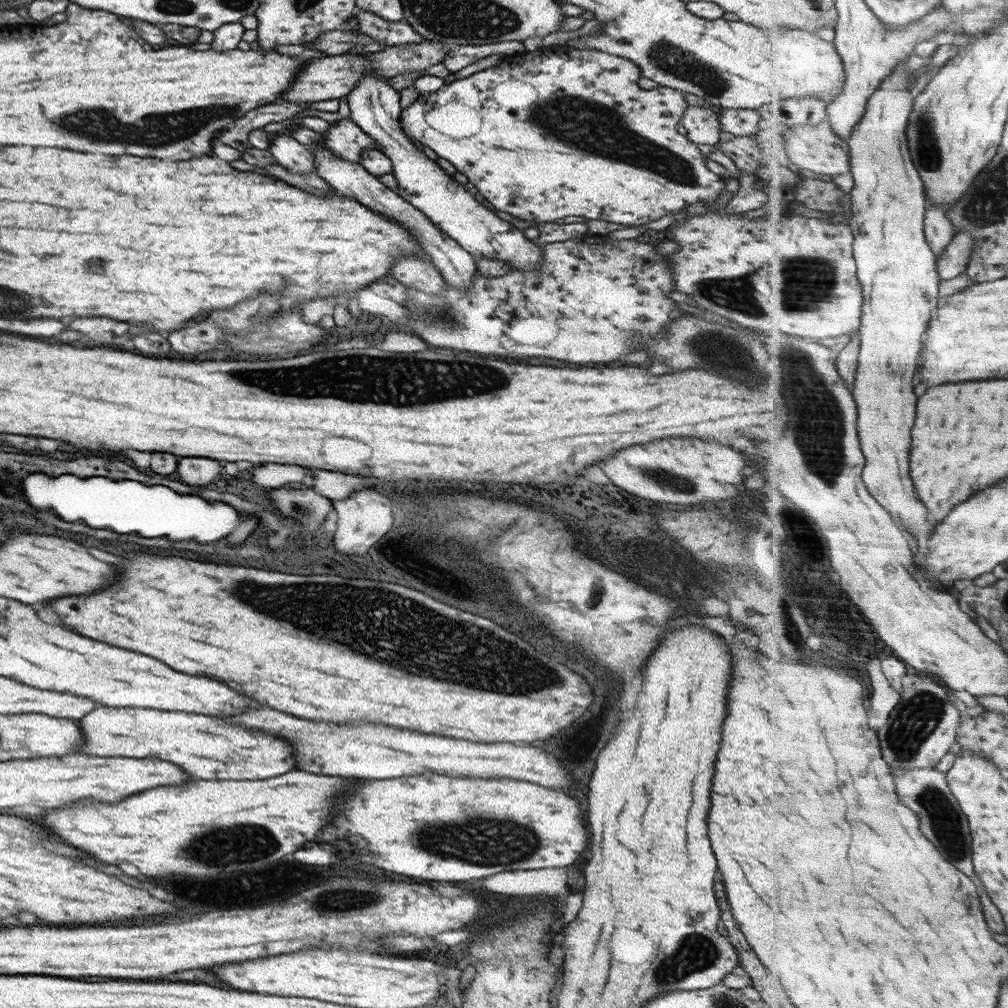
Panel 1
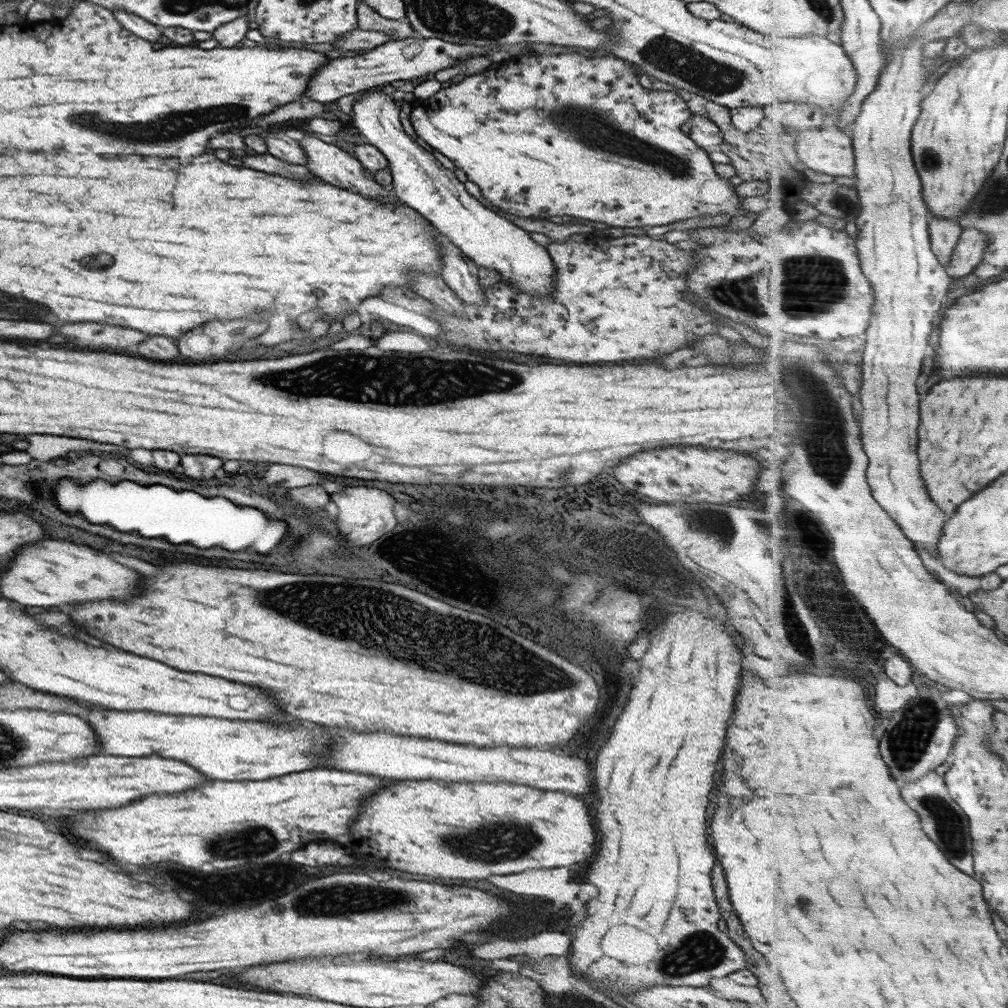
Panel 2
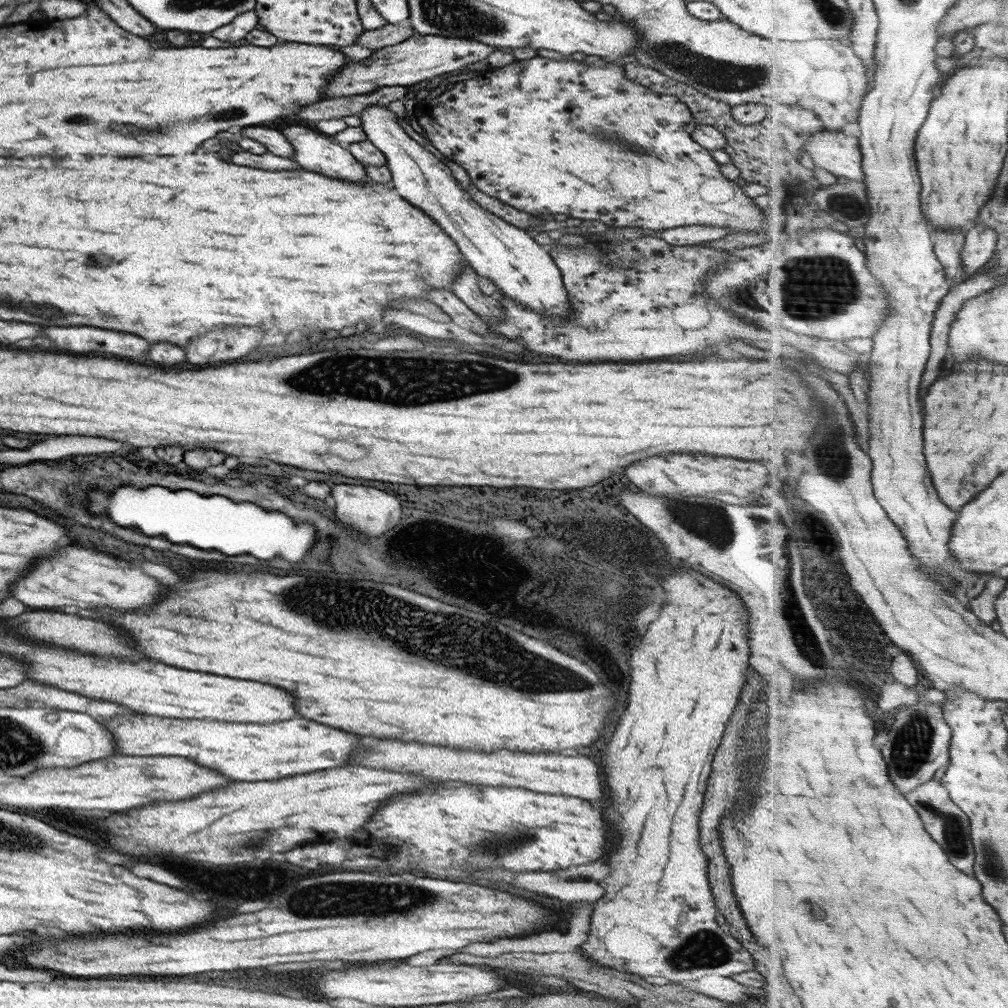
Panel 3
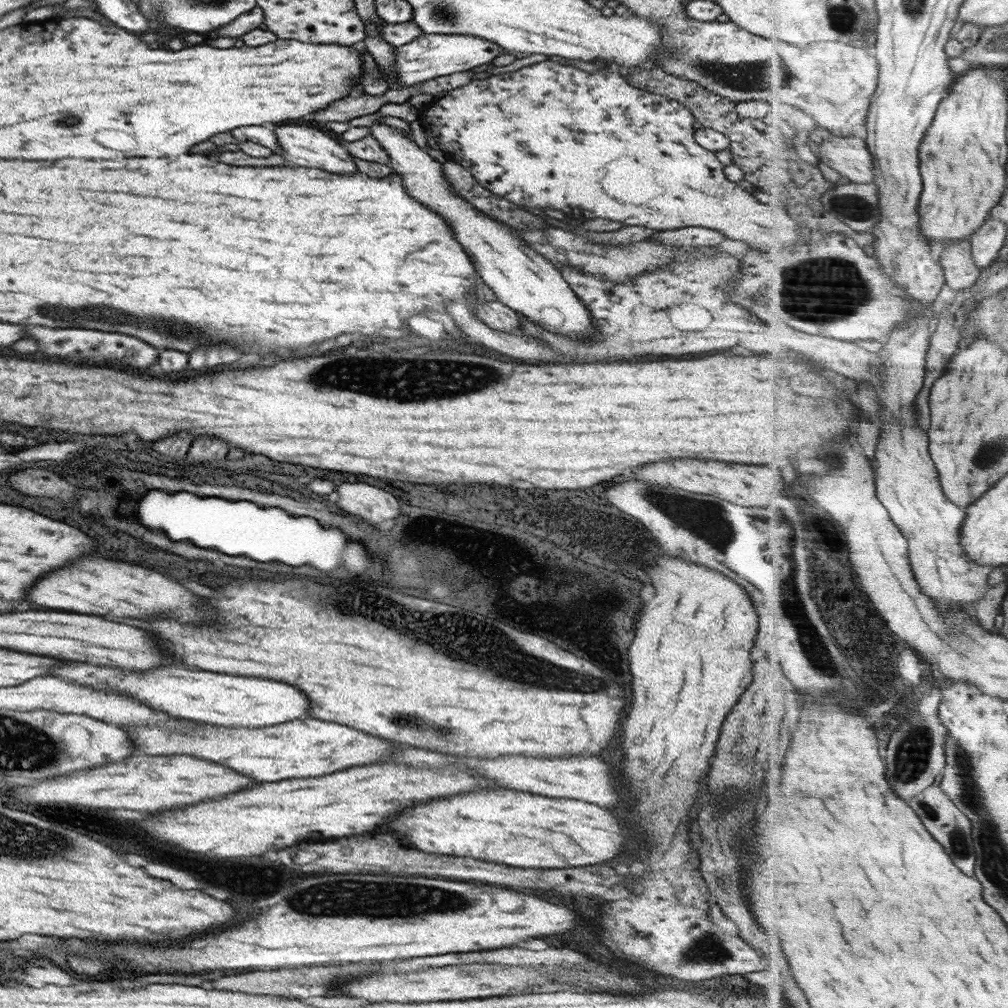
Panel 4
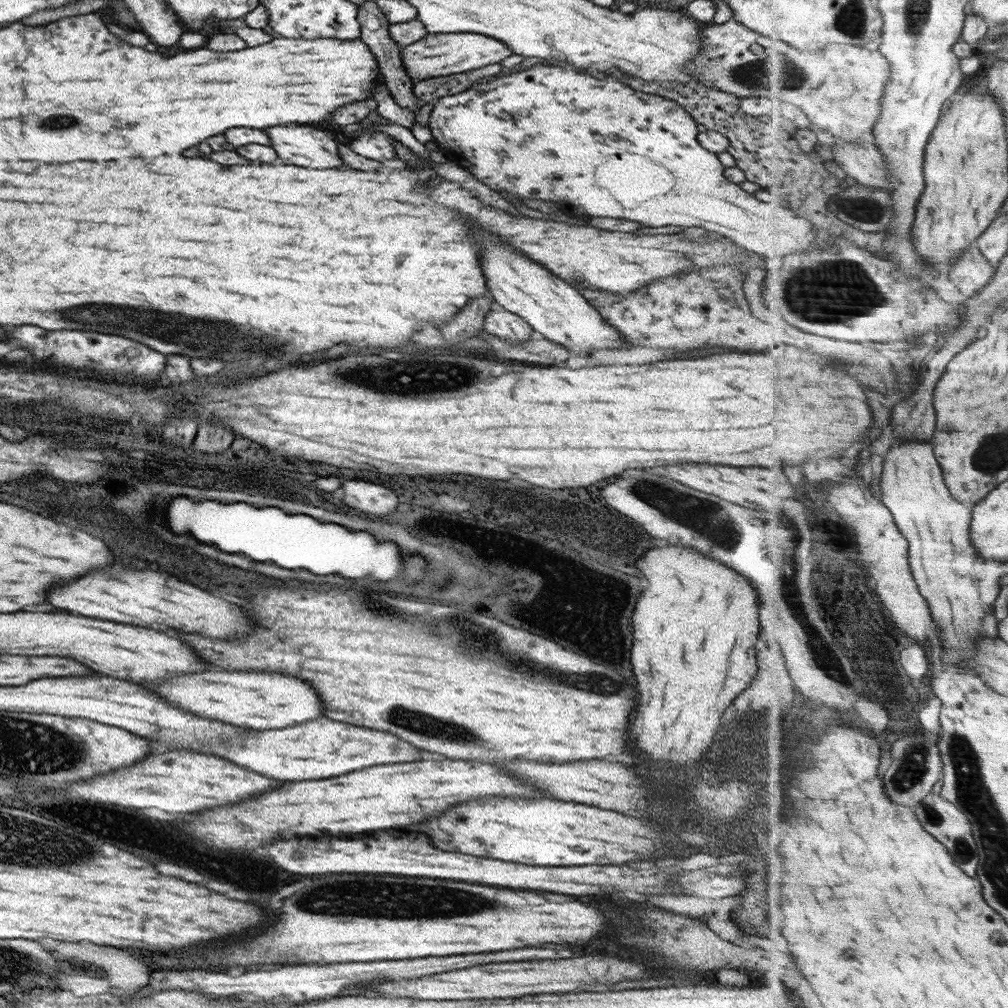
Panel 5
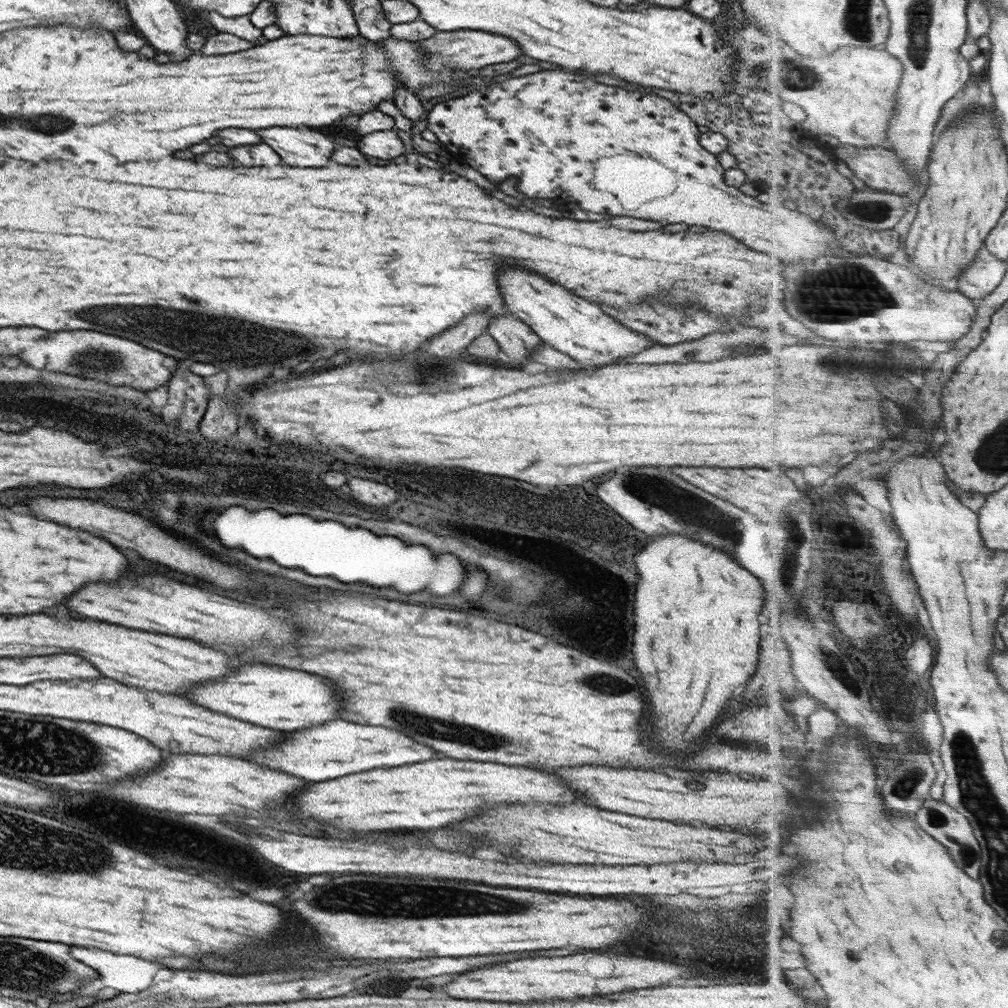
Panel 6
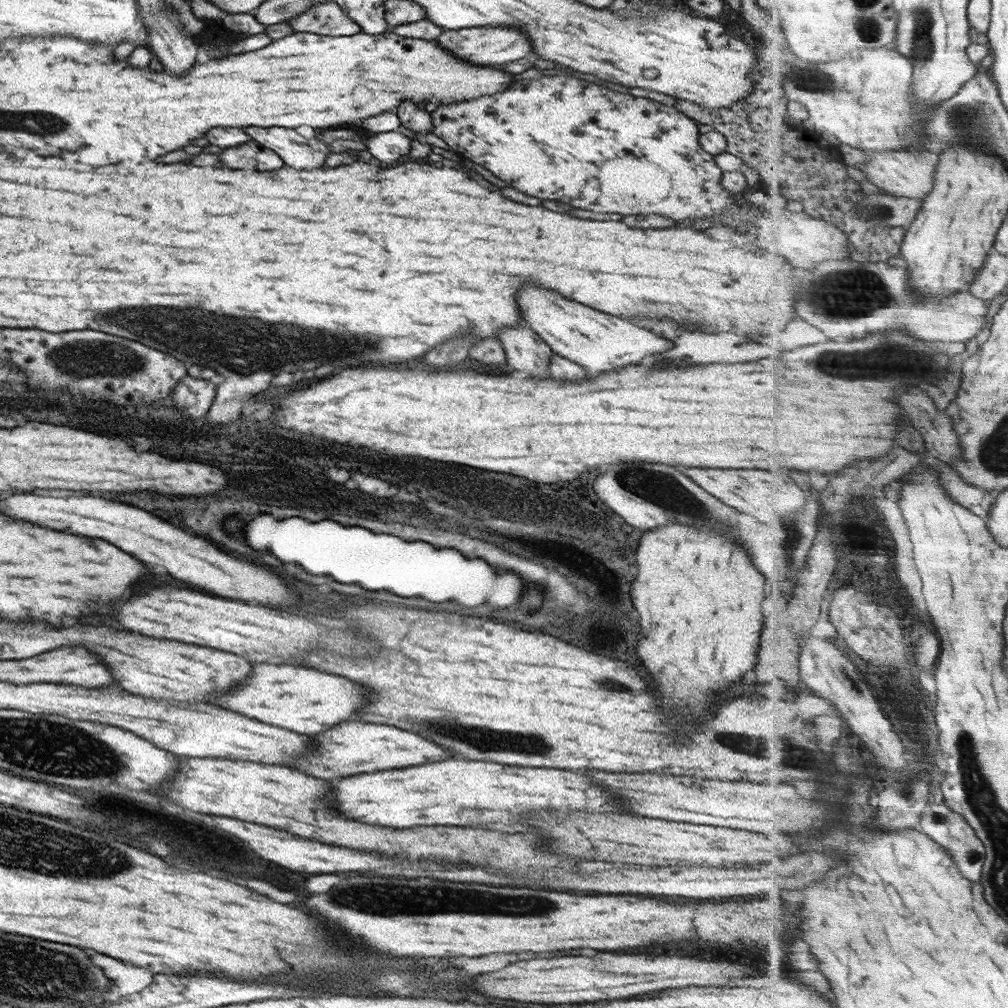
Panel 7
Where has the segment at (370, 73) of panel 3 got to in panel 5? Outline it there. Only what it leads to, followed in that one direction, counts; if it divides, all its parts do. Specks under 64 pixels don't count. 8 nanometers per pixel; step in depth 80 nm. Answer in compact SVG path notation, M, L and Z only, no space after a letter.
M427 33L423 38L417 39L411 44L399 47L399 54L407 76L415 78L412 82L433 78L433 76L447 76L457 72L475 70L481 66L501 62L503 58L511 56L509 48L505 48L501 42L495 42L487 36L479 36L475 33Z

